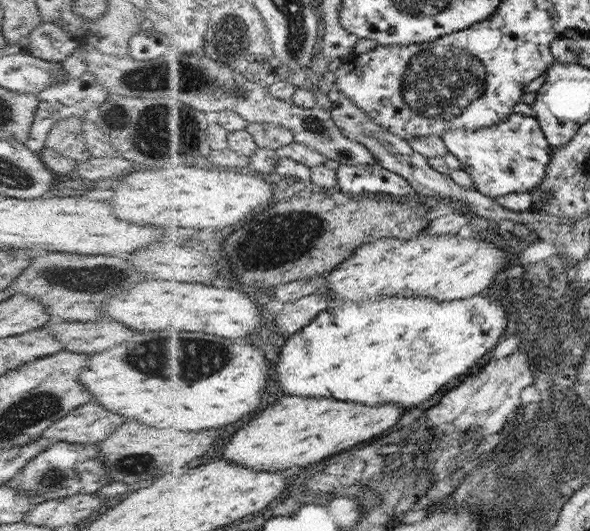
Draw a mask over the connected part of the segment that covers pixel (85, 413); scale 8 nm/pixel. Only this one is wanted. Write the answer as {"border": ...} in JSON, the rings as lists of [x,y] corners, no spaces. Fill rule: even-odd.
{"border":[[[95,400],[81,405],[66,417],[42,431],[42,437],[55,442],[98,444],[113,433],[125,419],[107,411]]]}

